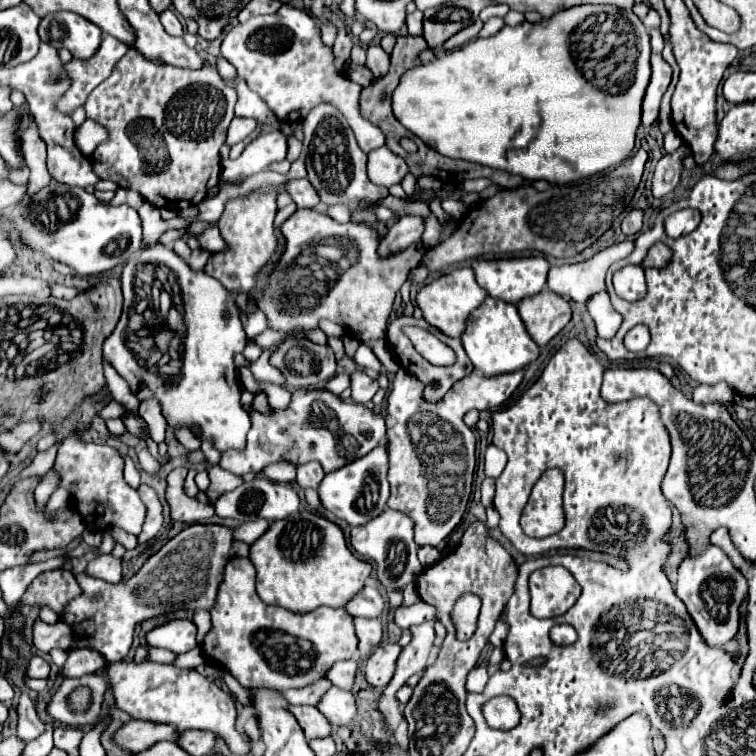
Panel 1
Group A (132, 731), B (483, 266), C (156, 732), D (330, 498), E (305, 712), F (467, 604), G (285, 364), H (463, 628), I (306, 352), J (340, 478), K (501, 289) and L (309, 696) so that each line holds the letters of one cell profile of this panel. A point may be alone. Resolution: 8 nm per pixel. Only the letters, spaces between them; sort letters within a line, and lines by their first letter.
A C
B K
D J
E
F H
G I
L

